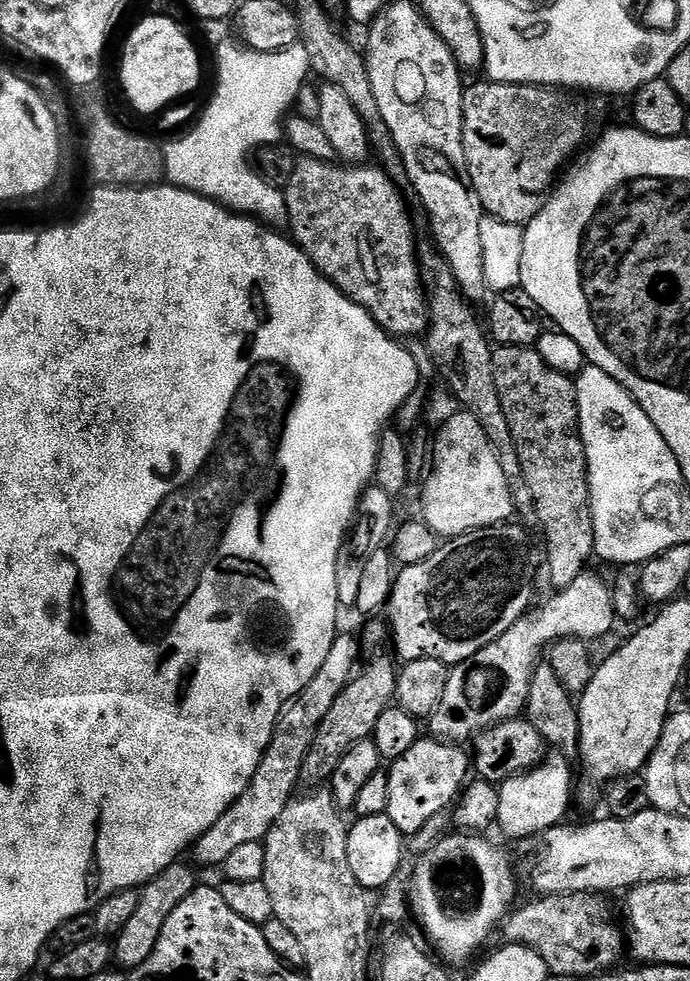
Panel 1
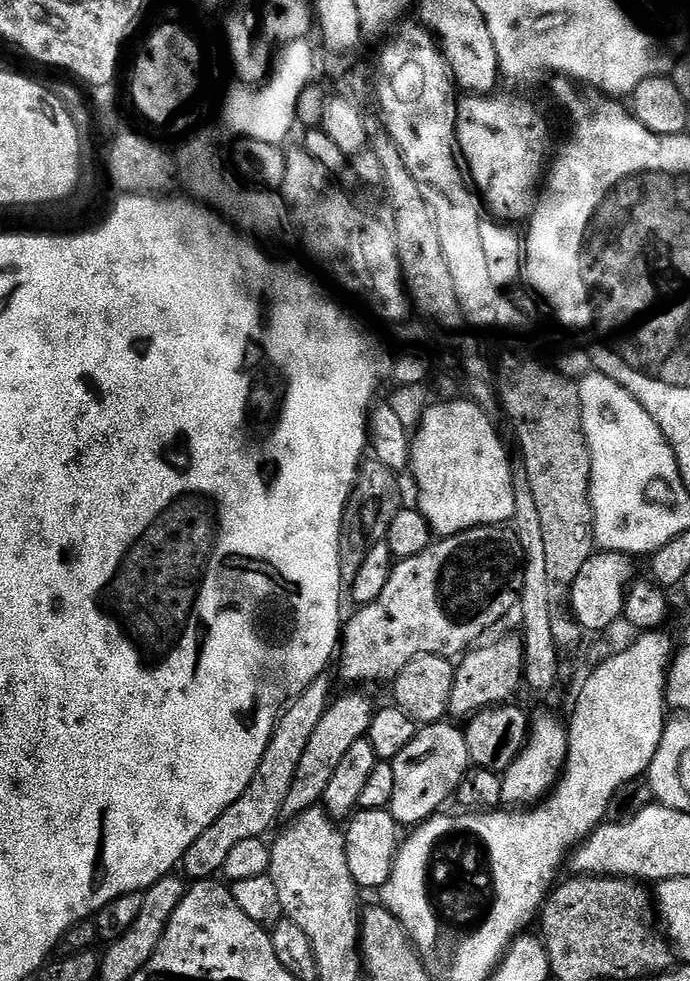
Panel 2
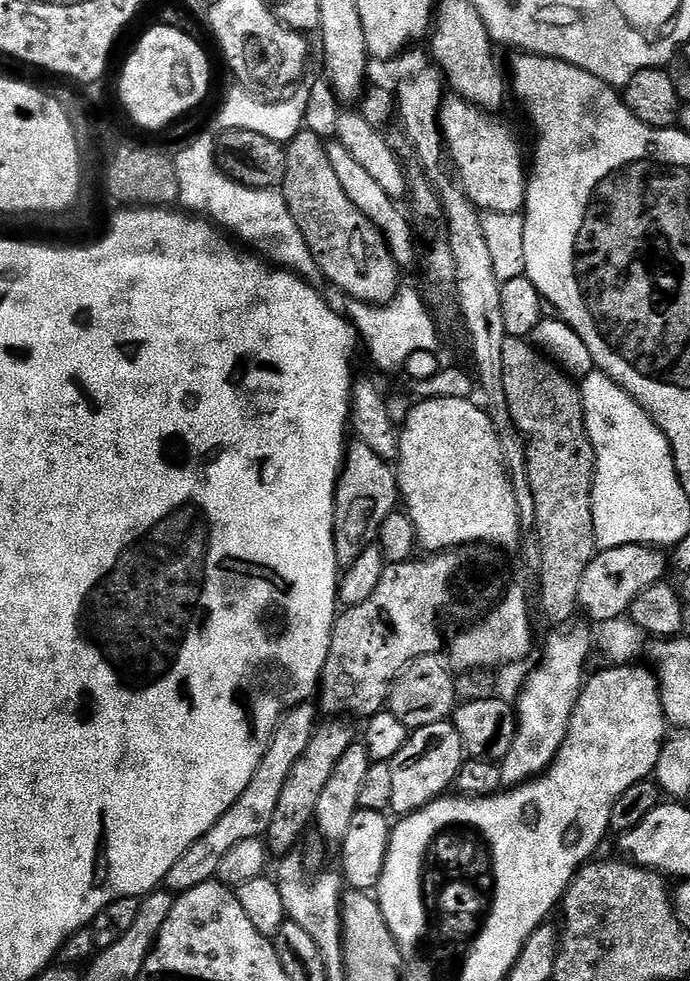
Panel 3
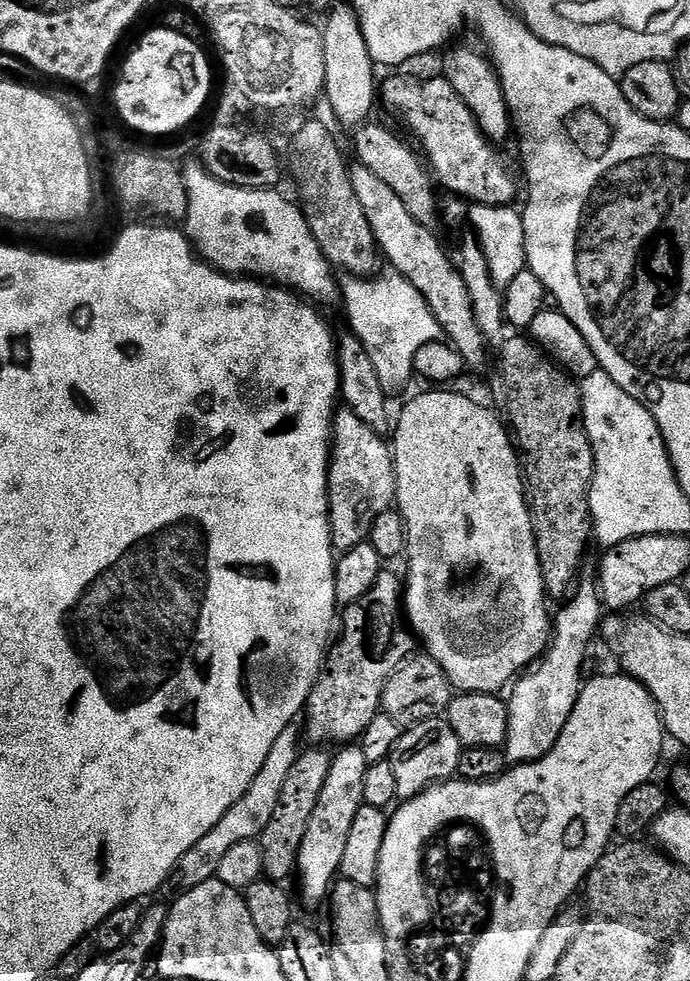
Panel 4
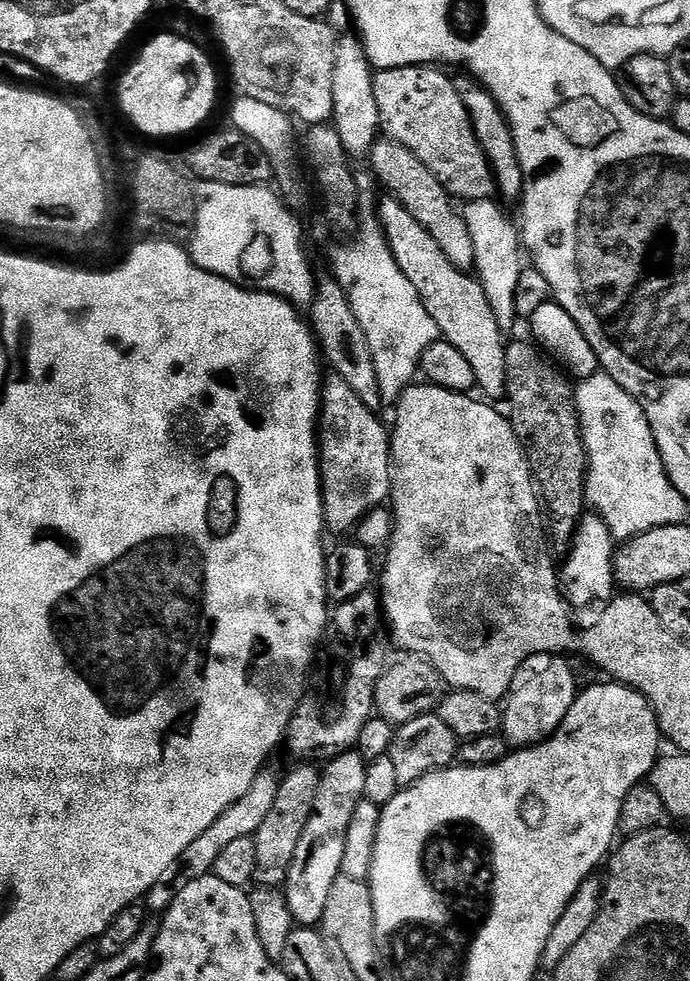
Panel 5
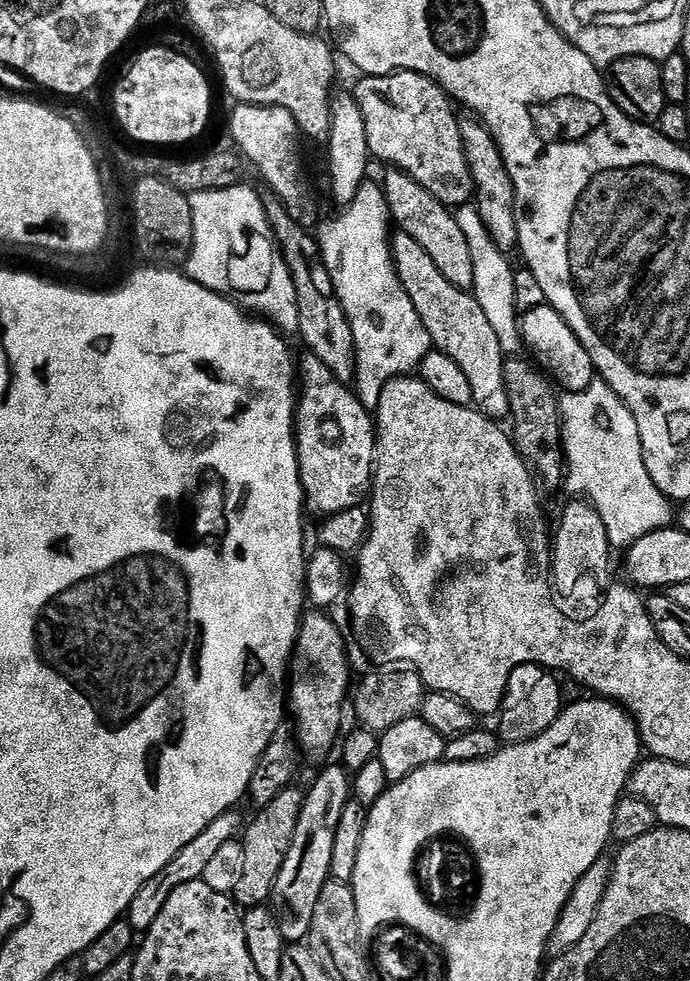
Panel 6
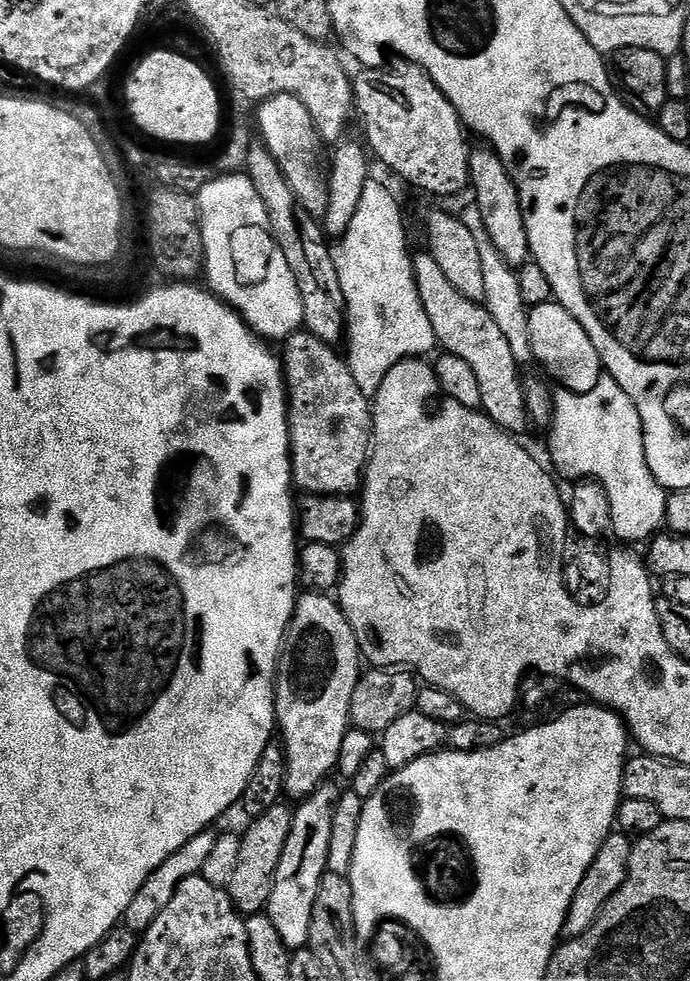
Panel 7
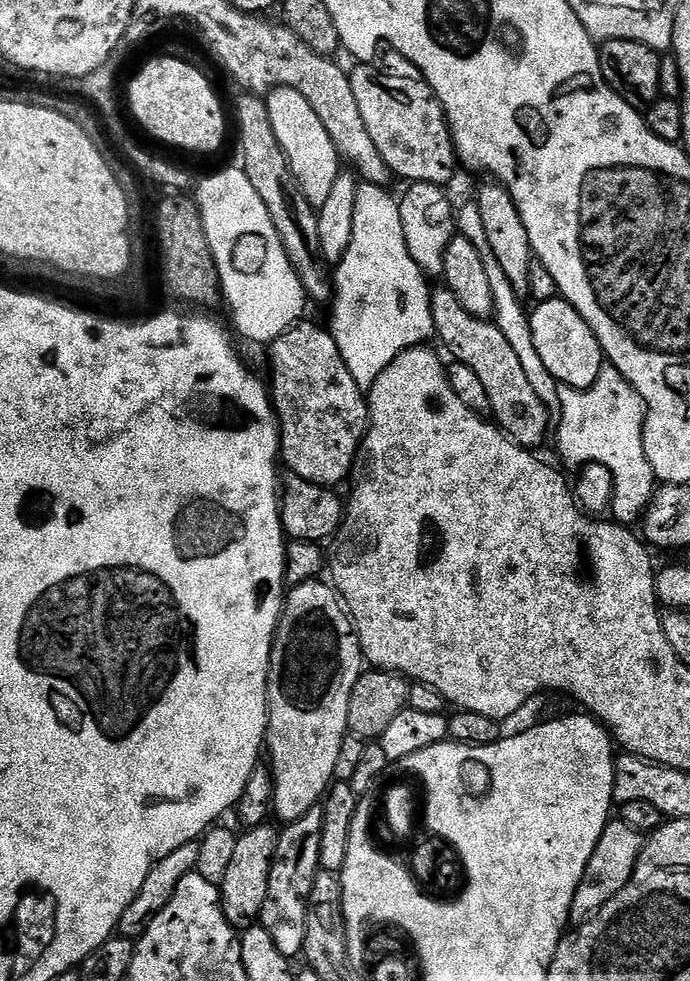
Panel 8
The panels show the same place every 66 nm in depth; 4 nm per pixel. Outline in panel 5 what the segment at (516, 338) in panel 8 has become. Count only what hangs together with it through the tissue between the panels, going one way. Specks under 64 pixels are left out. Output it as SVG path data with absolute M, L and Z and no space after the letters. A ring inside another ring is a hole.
M489 198L487 200L469 200L463 205L462 215L466 222L466 230L470 230L470 242L474 242L474 258L476 263L474 265L475 275L480 281L482 290L486 290L486 302L490 302L490 310L494 314L494 318L498 322L501 330L509 330L518 323L518 317L514 310L514 294L518 290L518 278L520 277L520 270L522 261L520 261L520 252L522 256L522 236L516 228L512 225L512 220L495 204L495 199Z

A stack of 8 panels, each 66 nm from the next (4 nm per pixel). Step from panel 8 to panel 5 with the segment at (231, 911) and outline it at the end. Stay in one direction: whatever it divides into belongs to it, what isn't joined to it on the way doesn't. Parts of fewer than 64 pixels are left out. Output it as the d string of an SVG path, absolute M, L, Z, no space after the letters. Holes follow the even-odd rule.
M300 762L288 773L283 773L278 786L278 798L274 798L274 807L262 826L258 826L252 837L256 851L257 885L266 888L280 888L286 882L286 874L290 874L290 862L294 862L294 850L298 850L298 842L302 839L302 830L306 830L306 822L310 822L310 814L314 810L314 798L318 798L318 786L322 775L319 767L308 762Z

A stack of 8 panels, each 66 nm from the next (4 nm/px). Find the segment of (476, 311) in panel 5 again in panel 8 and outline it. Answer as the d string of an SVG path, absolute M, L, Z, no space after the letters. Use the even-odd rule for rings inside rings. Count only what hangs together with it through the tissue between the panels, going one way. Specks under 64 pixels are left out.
M440 286L440 289L437 287L433 291L432 317L436 323L435 335L438 340L440 336L441 342L448 347L451 359L455 363L470 366L470 370L482 378L482 386L486 386L486 398L490 398L491 415L496 415L495 423L522 448L536 450L547 436L549 439L549 410L542 398L534 394L534 386L530 386L518 354L514 354L510 342L506 342L506 337L502 330L498 330L496 323L467 312L462 302L458 302L458 298L446 286Z

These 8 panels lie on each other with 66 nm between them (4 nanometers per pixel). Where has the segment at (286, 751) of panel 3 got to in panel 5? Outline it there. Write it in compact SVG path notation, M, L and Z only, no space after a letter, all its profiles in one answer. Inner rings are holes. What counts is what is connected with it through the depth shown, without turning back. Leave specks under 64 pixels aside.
M268 771L259 772L254 778L250 790L246 790L246 794L242 794L242 798L238 798L238 802L234 802L234 806L227 808L215 820L214 826L202 830L202 834L198 834L198 838L194 838L194 842L190 842L190 846L186 846L186 850L180 855L178 865L178 872L184 875L185 881L197 880L209 875L212 872L214 862L218 862L218 854L222 854L222 850L226 850L226 846L231 846L237 838L255 836L258 826L262 826L266 814L270 814L270 810L274 807L274 798L278 798L278 786L281 777Z

